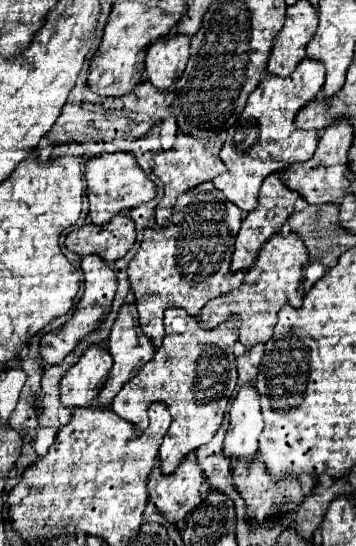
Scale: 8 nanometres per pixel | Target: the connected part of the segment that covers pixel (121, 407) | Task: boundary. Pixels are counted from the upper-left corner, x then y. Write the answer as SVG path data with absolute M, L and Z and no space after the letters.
M176 307L166 309L164 327L166 335L162 347L156 349L154 359L122 387L112 403L112 411L124 421L134 423L138 433L142 433L148 427L148 405L164 403L168 407L172 423L162 443L160 471L162 475L172 475L180 461L188 457L188 453L200 449L200 445L206 445L222 425L238 373L236 369L200 369L200 357L208 353L208 345L216 345L220 353L230 353L232 345L238 341L238 329L220 325L218 329L204 331L196 317L190 317L184 309Z

